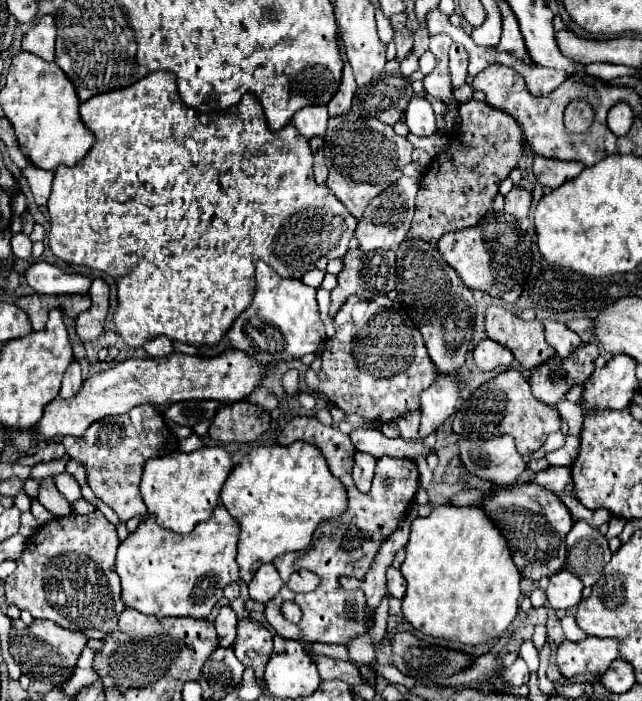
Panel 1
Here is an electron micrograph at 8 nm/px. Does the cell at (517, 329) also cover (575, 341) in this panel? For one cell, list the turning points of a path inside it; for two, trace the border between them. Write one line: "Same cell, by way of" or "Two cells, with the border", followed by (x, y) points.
Two cells, with the border (543, 321), (544, 333), (547, 344), (549, 344), (549, 346), (552, 346), (552, 349), (556, 350), (556, 355)

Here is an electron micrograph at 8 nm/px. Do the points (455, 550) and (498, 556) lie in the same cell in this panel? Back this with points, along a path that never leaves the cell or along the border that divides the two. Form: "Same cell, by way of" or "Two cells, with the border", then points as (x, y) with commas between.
Same cell, by way of (478, 548)

